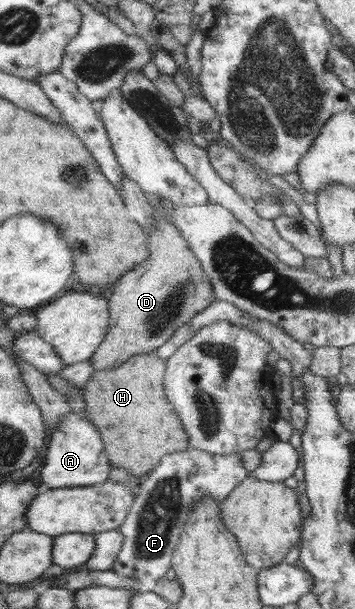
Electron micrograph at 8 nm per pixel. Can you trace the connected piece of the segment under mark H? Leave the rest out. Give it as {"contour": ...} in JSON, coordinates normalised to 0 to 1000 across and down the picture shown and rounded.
{"contour":[[[439,576],[400,580],[397,583],[372,586],[361,594],[352,594],[327,608],[273,609],[234,639],[231,647],[239,652],[234,680],[242,681],[242,686],[248,686],[248,690],[254,690],[254,693],[259,693],[259,696],[265,696],[265,700],[270,700],[276,708],[287,713],[299,744],[307,747],[313,762],[318,767],[349,768],[361,775],[363,782],[375,782],[375,785],[389,788],[414,783],[417,778],[425,777],[425,773],[456,757],[456,752],[462,752],[465,747],[496,744],[501,741],[524,741],[535,736],[532,709],[524,708],[524,703],[518,703],[513,690],[507,690],[507,683],[501,683],[501,678],[496,678],[496,670],[490,670],[490,665],[473,658],[473,650],[468,649],[465,619],[470,606],[473,593],[456,591],[456,588],[445,586],[445,580],[439,580]]]}

